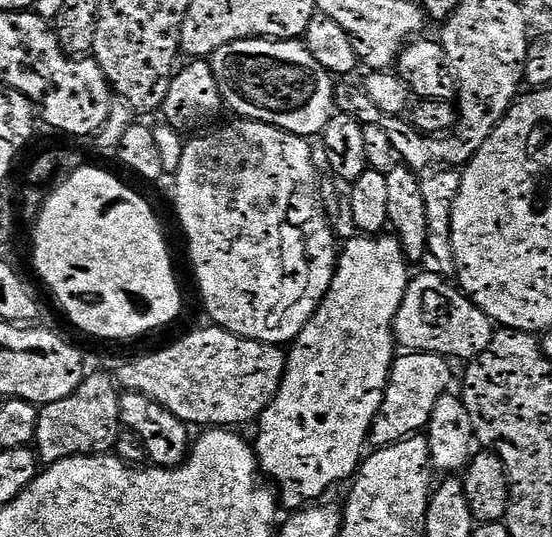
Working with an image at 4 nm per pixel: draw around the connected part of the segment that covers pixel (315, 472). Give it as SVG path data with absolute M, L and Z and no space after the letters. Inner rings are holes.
M356 236L357 238L353 238L350 240L349 243L344 243L343 249L340 251L339 254L339 265L335 271L336 274L336 282L335 285L330 289L326 299L324 302L320 303L319 309L321 310L318 312L317 315L314 316L313 319L310 320L309 323L306 324L305 330L304 326L303 329L300 331L299 337L296 339L295 345L292 347L294 350L291 349L288 351L287 354L287 369L285 371L285 378L281 382L281 387L279 388L279 392L274 396L273 402L269 405L266 410L264 410L261 414L259 419L259 425L261 425L261 435L258 436L257 442L255 441L255 449L257 451L257 458L259 461L259 465L261 467L262 475L276 489L279 491L280 497L282 499L285 498L294 498L295 501L299 502L297 504L313 504L316 503L318 500L324 499L321 498L326 496L335 488L335 480L341 481L342 484L348 483L350 479L356 475L362 461L363 461L363 453L361 454L361 449L364 448L365 442L367 446L367 439L370 437L371 431L373 429L373 422L377 419L377 415L381 413L384 405L385 405L385 390L389 387L389 374L393 371L393 363L395 361L395 353L393 354L393 346L395 347L395 323L397 321L397 314L400 312L401 306L404 304L404 296L408 292L409 284L411 281L411 273L409 274L409 269L411 269L411 263L409 259L405 255L405 249L401 246L401 239L397 236L392 236L393 238L385 238L386 236ZM299 478L309 478L309 480L313 480L313 482L327 482L327 484L317 484L317 486L307 486L307 484L301 484L301 480Z

